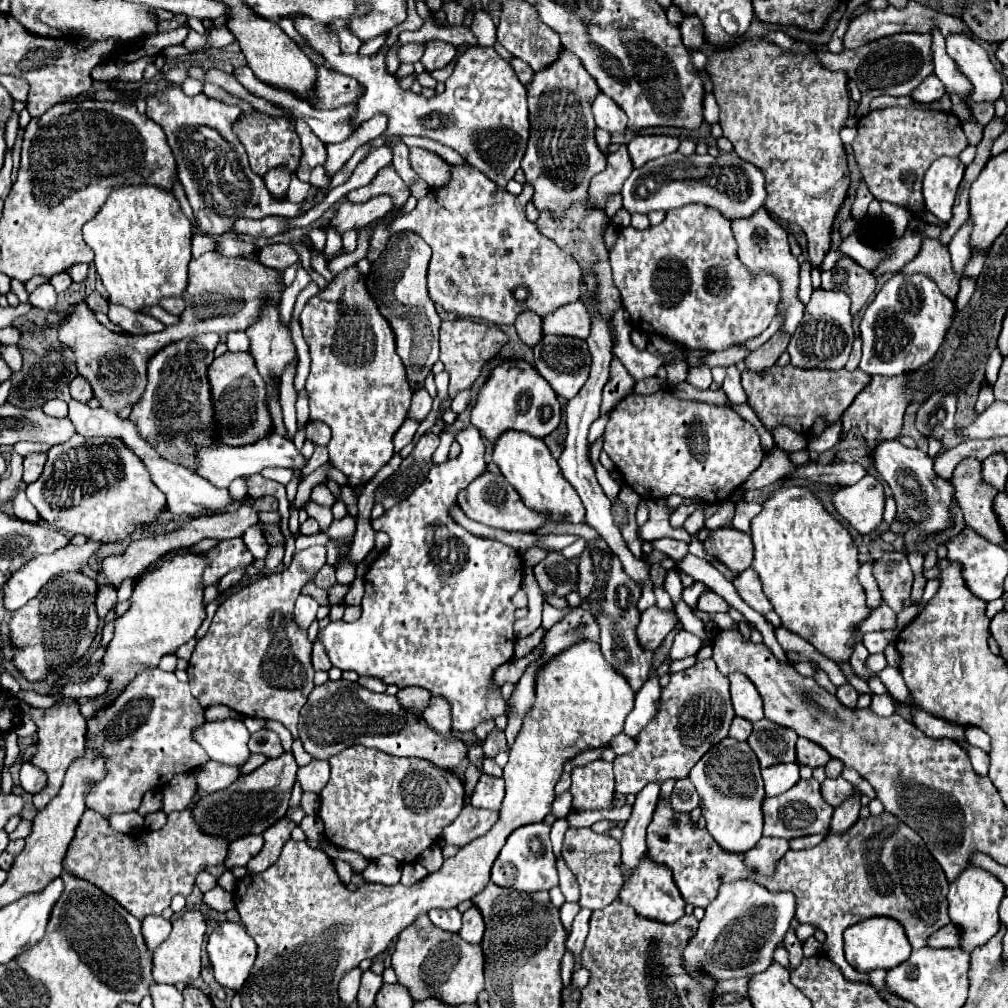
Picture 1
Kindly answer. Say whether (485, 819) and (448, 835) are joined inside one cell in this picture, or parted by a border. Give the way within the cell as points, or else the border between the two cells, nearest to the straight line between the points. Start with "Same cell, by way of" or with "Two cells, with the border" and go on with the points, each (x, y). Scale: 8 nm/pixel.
Same cell, by way of (480, 829)

